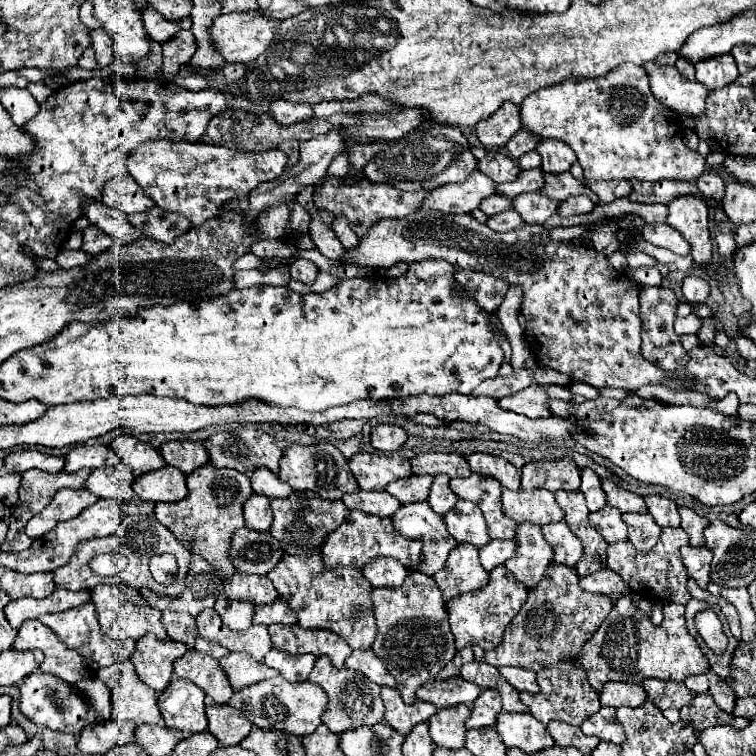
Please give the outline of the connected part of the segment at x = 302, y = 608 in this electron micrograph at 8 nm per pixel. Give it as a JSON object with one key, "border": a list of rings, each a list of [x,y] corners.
{"border":[[[321,551],[311,553],[309,557],[289,557],[283,555],[281,561],[275,565],[275,569],[267,575],[271,583],[275,585],[279,597],[299,615],[299,627],[301,629],[329,629],[343,637],[353,649],[371,649],[375,637],[377,637],[377,625],[373,617],[373,605],[369,601],[369,593],[373,591],[369,581],[361,577],[361,569],[325,569],[321,565]]]}

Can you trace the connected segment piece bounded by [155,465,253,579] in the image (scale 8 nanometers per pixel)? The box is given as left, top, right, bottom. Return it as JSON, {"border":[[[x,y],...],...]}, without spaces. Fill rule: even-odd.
{"border":[[[203,465],[187,475],[189,497],[177,503],[157,503],[155,515],[157,519],[171,529],[177,539],[189,549],[191,553],[203,557],[221,579],[227,579],[235,573],[229,557],[227,547],[235,529],[243,527],[243,503],[249,495],[253,495],[249,477],[235,471],[235,469],[219,469],[213,465]]]}

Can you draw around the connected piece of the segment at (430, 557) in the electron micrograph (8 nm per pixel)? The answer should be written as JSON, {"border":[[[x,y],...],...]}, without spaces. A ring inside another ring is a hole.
{"border":[[[427,501],[401,505],[391,519],[395,529],[403,537],[423,541],[423,553],[417,571],[425,575],[435,575],[439,569],[443,569],[449,553],[457,547],[457,541],[449,537],[443,517],[433,513]]]}

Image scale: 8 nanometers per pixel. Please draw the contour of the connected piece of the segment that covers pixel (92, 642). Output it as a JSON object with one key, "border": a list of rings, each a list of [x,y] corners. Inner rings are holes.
{"border":[[[89,603],[89,605],[81,605],[77,609],[67,609],[67,611],[61,611],[61,613],[51,613],[51,615],[41,615],[39,617],[47,627],[51,627],[57,637],[69,645],[71,649],[79,651],[83,657],[87,659],[93,659],[99,667],[109,667],[113,663],[119,663],[119,661],[129,660],[133,655],[133,649],[135,649],[135,641],[133,639],[125,639],[125,641],[117,641],[109,635],[105,635],[101,631],[101,625],[97,621],[97,611],[95,611],[95,605]]]}

